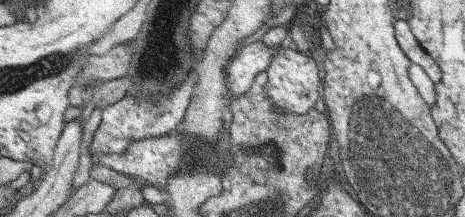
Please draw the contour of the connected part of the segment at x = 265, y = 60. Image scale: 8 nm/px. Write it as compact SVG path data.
M260 40L241 46L227 65L228 99L235 98L255 88L253 79L260 71L266 71L277 46L265 46Z

